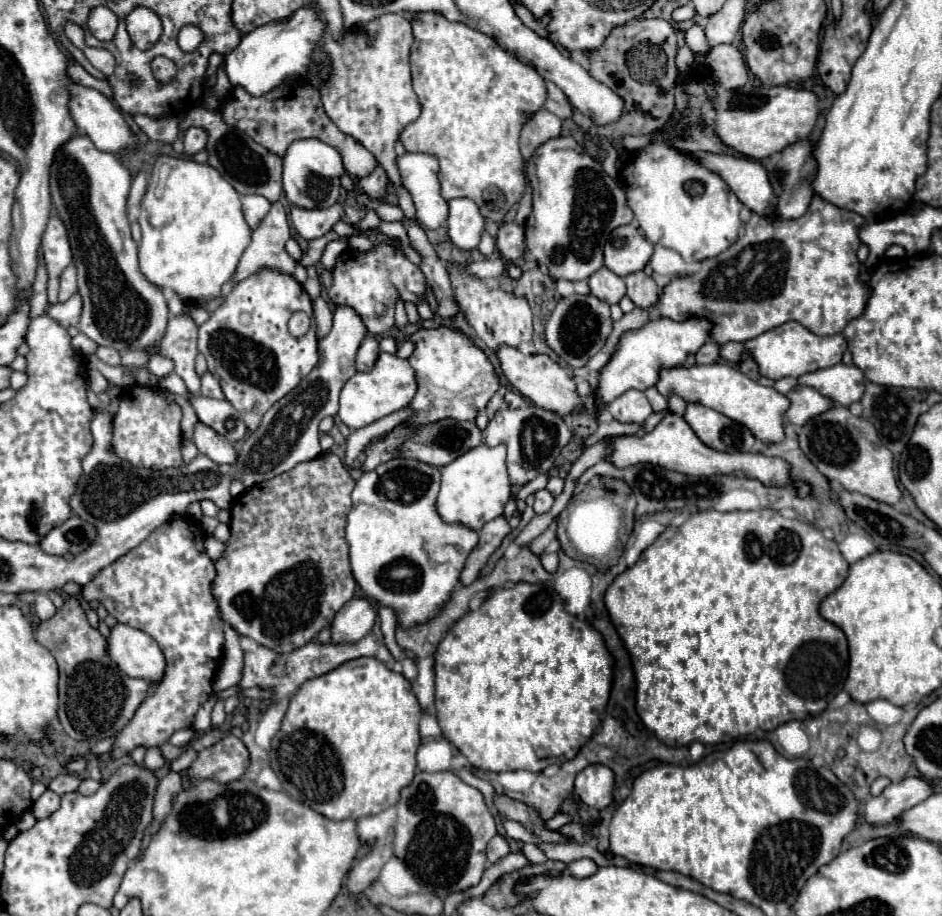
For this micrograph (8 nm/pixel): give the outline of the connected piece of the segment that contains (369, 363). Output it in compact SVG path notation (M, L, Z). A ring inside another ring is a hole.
M375 337L363 339L363 343L359 345L359 351L355 355L357 371L369 371L373 367L373 363L377 361L377 355L379 355L379 341Z

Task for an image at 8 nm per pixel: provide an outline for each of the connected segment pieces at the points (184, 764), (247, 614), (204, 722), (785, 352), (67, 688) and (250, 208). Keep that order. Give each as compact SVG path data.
M191 747L179 757L179 759L175 759L173 763L171 763L171 767L169 769L173 769L175 773L181 773L181 771L185 771L193 761L195 761L195 757L197 757L197 751L193 751Z
M321 453L319 457L305 461L297 467L293 467L291 471L277 475L257 487L247 489L243 495L233 499L231 505L231 539L227 541L227 551L223 555L223 559L219 559L215 563L217 569L217 577L213 583L213 595L217 597L219 603L219 611L225 623L229 623L231 627L237 629L239 635L251 637L255 639L259 645L269 647L277 653L291 653L293 649L299 649L301 645L307 645L309 641L313 641L313 637L331 623L331 619L335 617L335 613L341 609L341 605L345 605L345 601L351 601L355 595L355 579L351 575L351 567L349 567L349 549L345 543L345 521L347 521L347 513L351 509L351 491L355 487L355 479L351 477L349 469L343 465L343 461L335 455L335 453Z
M215 695L209 697L209 701L203 703L201 709L197 711L197 715L193 717L193 725L191 725L189 729L197 731L197 733L205 733L205 731L209 731L209 729L211 729L211 709L213 709L215 703L217 703Z
M787 321L749 341L729 341L721 345L721 357L727 359L729 363L741 363L745 359L753 359L759 365L759 373L763 377L783 379L783 377L801 377L803 373L841 363L845 349L847 349L847 343L841 333L825 335L819 339L819 335L805 329L801 323Z
M65 599L63 609L39 625L35 639L57 659L59 719L63 729L73 729L73 735L85 733L85 739L91 743L111 737L117 733L117 723L131 719L137 707L145 701L149 683L143 679L131 679L119 671L119 667L107 655L105 637L97 629L89 627L85 611L77 599Z
M257 195L243 197L243 215L251 229L257 229L257 225L261 223L261 217L265 217L269 209L271 209L271 203L265 201L265 197L257 197Z

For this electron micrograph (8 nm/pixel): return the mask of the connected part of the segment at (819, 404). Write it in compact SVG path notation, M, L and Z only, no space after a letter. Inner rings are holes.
M793 387L787 393L789 409L785 413L785 419L793 425L805 425L811 417L827 411L833 401L817 393L813 387Z

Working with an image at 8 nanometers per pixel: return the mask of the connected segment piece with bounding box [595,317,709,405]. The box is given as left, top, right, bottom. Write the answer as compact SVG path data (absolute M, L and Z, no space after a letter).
M661 317L657 321L649 321L637 331L625 333L599 377L599 385L595 389L597 405L609 403L629 389L645 391L647 387L653 387L659 379L661 367L683 365L685 359L697 353L707 339L709 321L705 321L705 317L701 317L701 321L697 321L697 317L689 317L689 321L669 321L669 317Z

